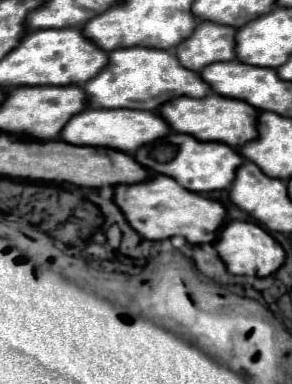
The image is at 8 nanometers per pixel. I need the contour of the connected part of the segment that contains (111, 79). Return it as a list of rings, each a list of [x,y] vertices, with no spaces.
[[[119,48],[109,52],[107,68],[89,80],[85,86],[89,108],[137,108],[137,110],[159,110],[165,102],[179,96],[203,98],[211,92],[211,86],[199,76],[199,72],[185,70],[173,52],[159,48]]]

